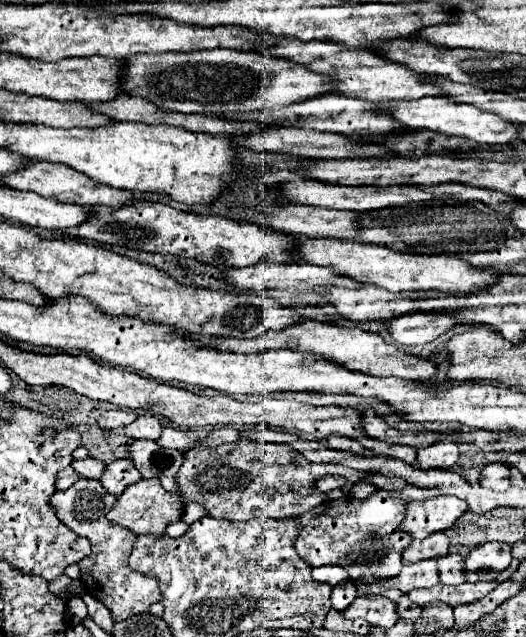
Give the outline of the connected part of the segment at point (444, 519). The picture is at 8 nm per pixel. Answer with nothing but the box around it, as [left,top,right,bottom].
[401,497,467,539]

